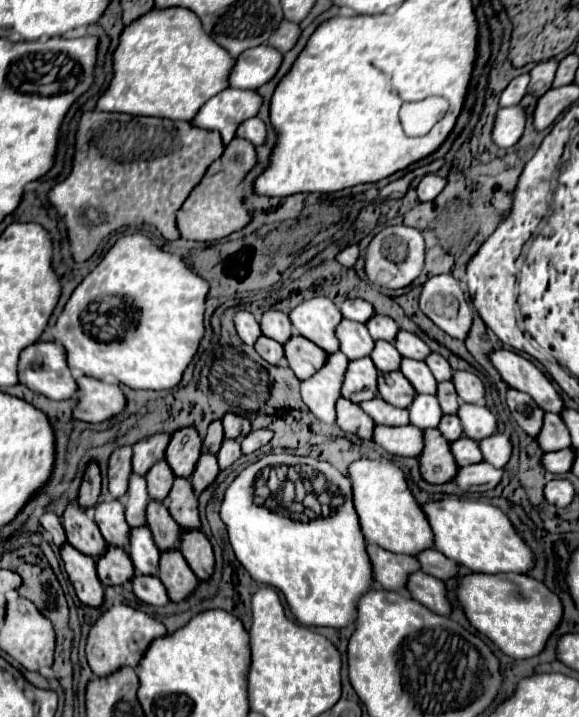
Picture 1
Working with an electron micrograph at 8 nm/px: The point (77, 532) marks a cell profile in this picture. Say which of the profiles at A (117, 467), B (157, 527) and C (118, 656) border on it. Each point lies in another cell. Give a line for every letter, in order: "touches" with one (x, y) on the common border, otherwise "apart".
A: apart
B: apart
C: apart

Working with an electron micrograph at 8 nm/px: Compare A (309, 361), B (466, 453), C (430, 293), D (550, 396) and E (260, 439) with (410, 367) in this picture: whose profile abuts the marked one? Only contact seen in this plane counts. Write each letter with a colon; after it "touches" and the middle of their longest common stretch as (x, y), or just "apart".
A: apart
B: apart
C: apart
D: apart
E: apart

